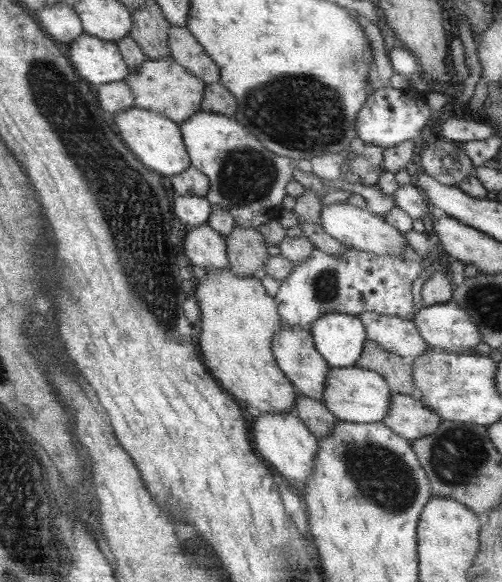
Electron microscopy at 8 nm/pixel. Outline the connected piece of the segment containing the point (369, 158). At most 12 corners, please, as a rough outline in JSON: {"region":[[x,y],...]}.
{"region":[[366,145],[348,159],[361,185],[376,187],[384,172],[385,149]]}

